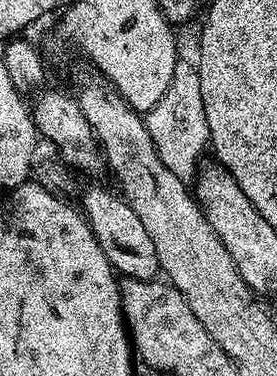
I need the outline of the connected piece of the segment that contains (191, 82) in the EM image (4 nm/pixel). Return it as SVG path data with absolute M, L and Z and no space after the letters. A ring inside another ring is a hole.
M186 57L179 58L176 69L172 69L172 81L168 81L168 89L164 89L164 97L160 97L160 101L156 101L156 105L152 105L152 109L145 112L144 118L148 137L152 137L152 145L156 145L156 153L160 157L160 161L164 161L164 165L168 165L168 169L172 169L172 173L176 173L176 177L187 181L193 180L203 162L202 154L205 151L207 154L210 130L204 113L204 97L200 93L200 73L191 60L189 63Z

